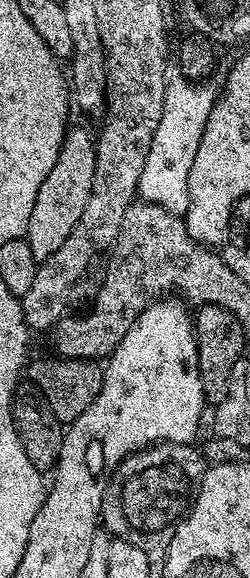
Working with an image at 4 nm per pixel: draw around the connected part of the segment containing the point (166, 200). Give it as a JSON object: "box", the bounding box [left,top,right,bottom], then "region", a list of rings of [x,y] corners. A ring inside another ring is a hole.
{"box":[138,72,218,216],"region":[[[180,72],[174,73],[166,81],[163,116],[153,137],[151,152],[147,152],[143,176],[139,176],[138,195],[144,201],[159,204],[159,208],[167,208],[167,212],[172,214],[183,216],[187,212],[187,176],[191,172],[197,145],[203,136],[203,128],[207,124],[214,102],[217,101],[218,91],[205,85],[209,84],[204,81],[191,82]]]}

